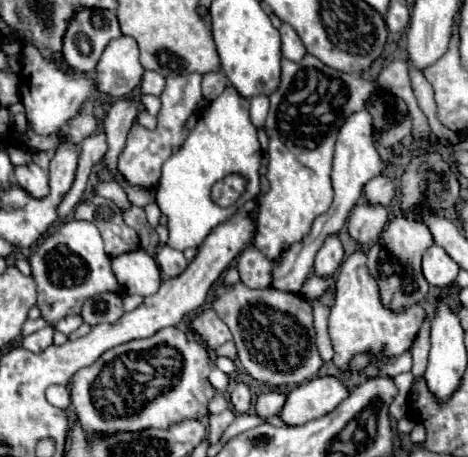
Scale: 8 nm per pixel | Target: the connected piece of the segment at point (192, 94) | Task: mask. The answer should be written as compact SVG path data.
M188 74L188 76L176 76L176 78L168 78L166 80L166 88L160 94L162 100L162 108L156 116L158 124L154 130L148 130L140 124L134 124L130 134L128 134L128 142L126 148L122 150L120 158L118 158L118 170L120 174L132 184L132 186L142 186L142 188L150 188L154 190L158 180L160 180L160 172L162 172L162 164L172 156L172 150L182 146L186 136L188 136L188 128L186 122L188 118L194 114L198 102L202 100L202 90L200 90L200 82L202 76L200 74Z

